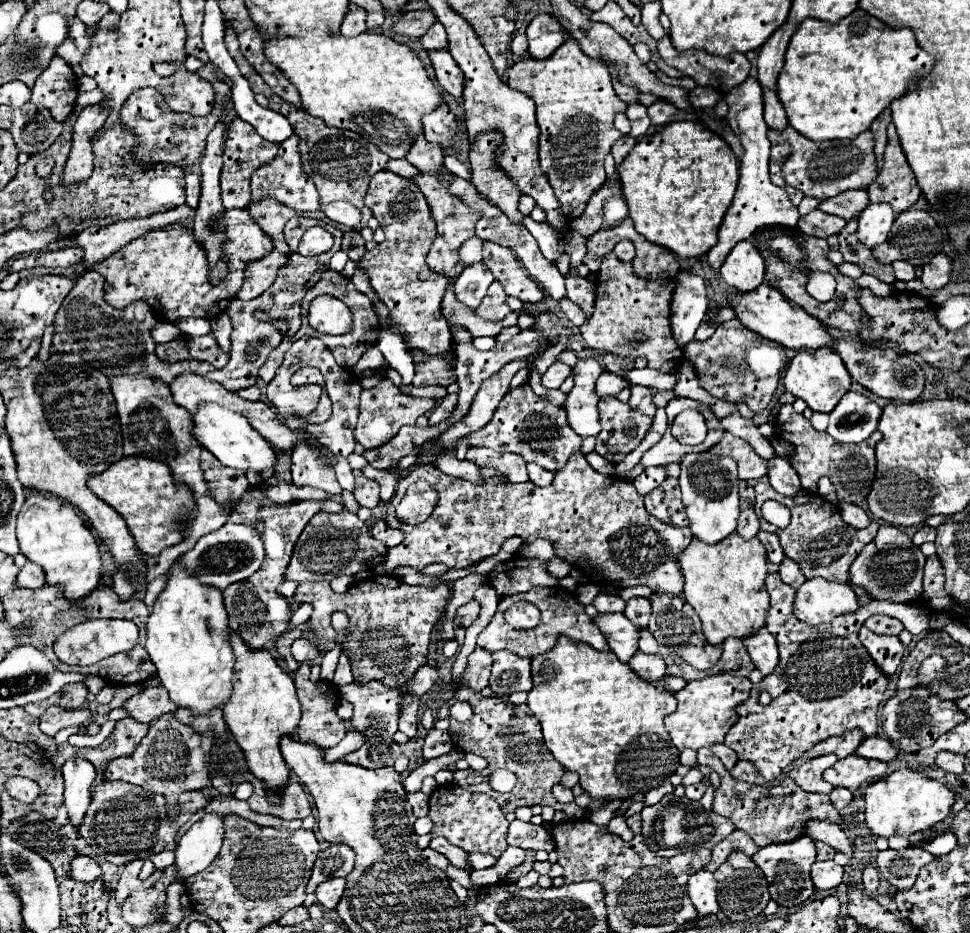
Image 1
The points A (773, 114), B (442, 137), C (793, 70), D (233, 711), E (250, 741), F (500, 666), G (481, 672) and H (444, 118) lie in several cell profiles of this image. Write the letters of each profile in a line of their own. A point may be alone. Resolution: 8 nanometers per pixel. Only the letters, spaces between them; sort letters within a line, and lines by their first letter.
A
B H
C
D E
F
G

